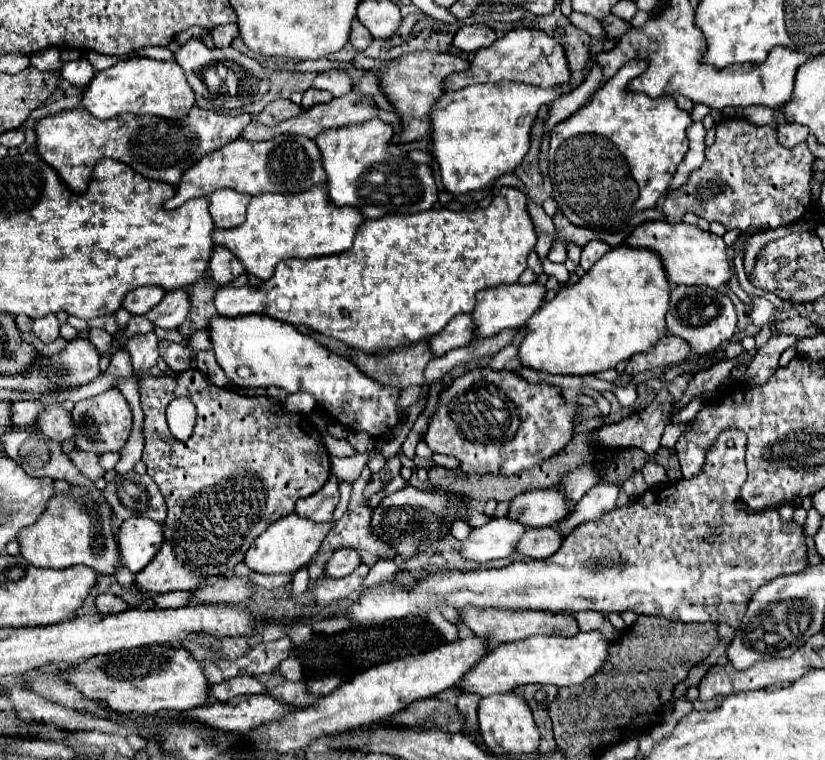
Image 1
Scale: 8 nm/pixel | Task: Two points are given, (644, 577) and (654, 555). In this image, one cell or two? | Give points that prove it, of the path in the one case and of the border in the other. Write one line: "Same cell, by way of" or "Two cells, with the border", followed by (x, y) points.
Same cell, by way of (645, 576)

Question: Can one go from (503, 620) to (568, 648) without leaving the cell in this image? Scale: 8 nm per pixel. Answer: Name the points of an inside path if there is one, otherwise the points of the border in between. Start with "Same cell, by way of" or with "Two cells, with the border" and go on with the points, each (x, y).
Two cells, with the border (489, 650), (509, 642), (514, 643), (514, 641), (521, 641), (536, 635), (559, 635), (570, 638), (575, 637), (581, 632)

